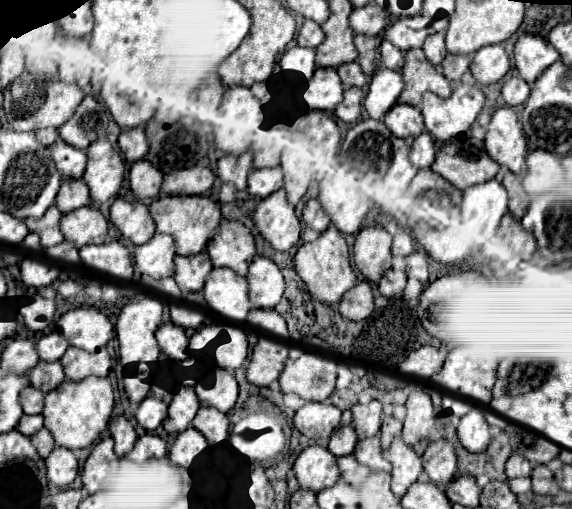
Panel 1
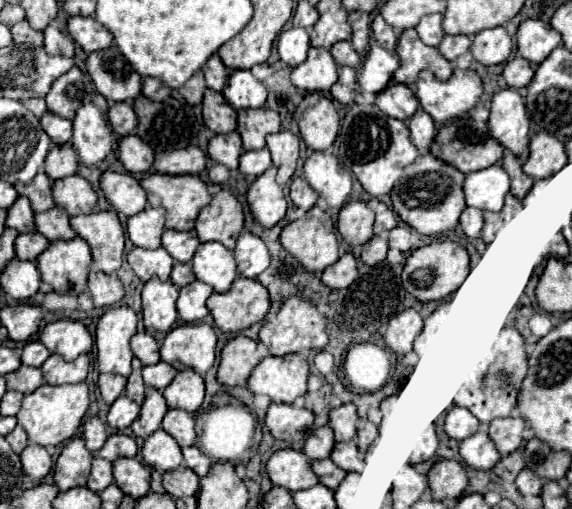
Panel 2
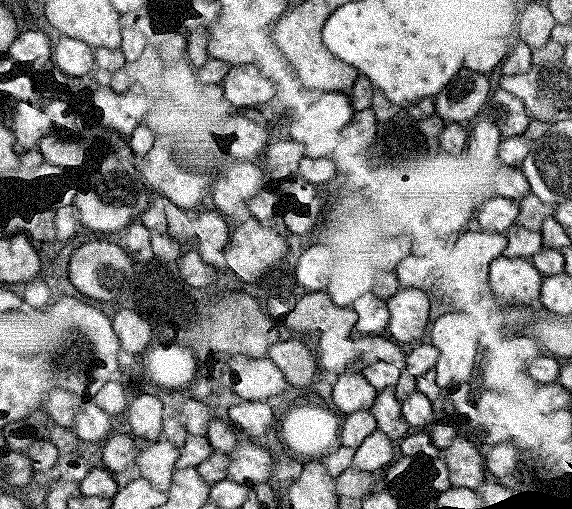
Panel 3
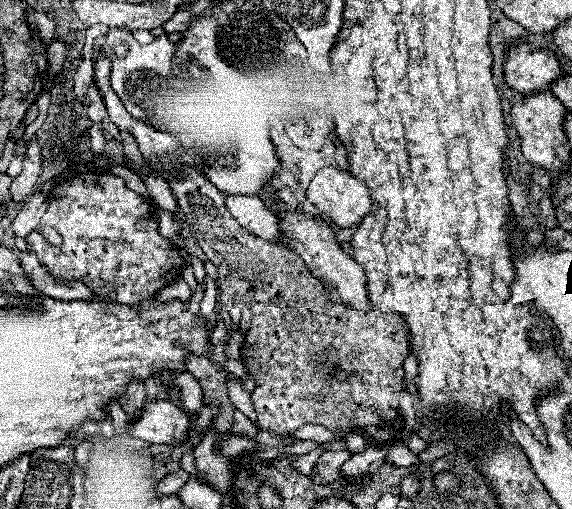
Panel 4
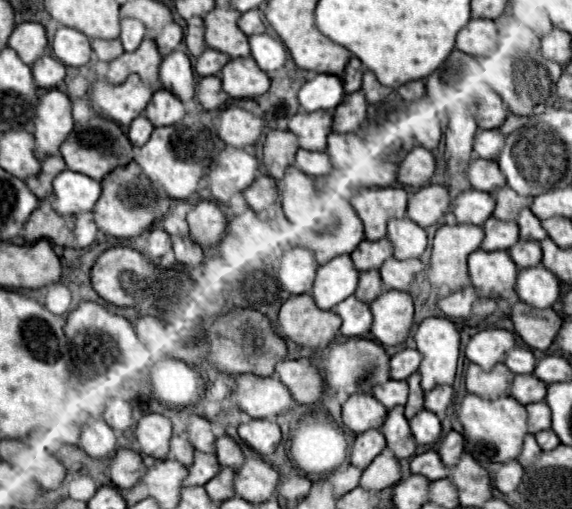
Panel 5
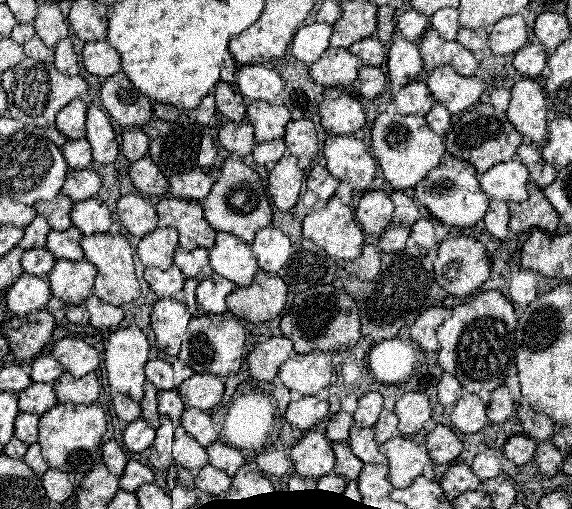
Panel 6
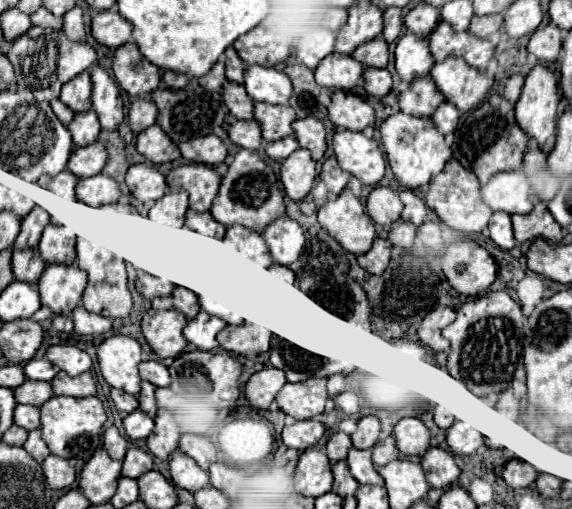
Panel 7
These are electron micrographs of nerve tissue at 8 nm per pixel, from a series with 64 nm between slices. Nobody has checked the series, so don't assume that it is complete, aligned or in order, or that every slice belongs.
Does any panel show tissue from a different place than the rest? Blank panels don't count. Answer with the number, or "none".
4

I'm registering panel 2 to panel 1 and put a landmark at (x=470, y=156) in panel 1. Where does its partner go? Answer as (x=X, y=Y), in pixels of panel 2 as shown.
(x=471, y=139)

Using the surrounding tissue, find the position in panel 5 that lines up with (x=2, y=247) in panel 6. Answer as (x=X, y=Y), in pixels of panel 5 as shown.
(x=561, y=237)

